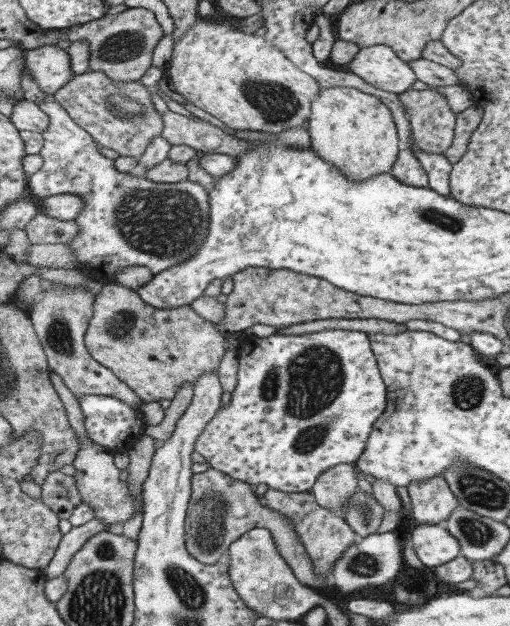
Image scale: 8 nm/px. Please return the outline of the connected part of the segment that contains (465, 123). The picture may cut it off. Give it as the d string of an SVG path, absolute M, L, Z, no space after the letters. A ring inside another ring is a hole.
M472 105L455 115L455 126L453 127L453 138L448 149L443 153L451 163L456 163L466 151L468 138L476 129L482 116L482 109Z

